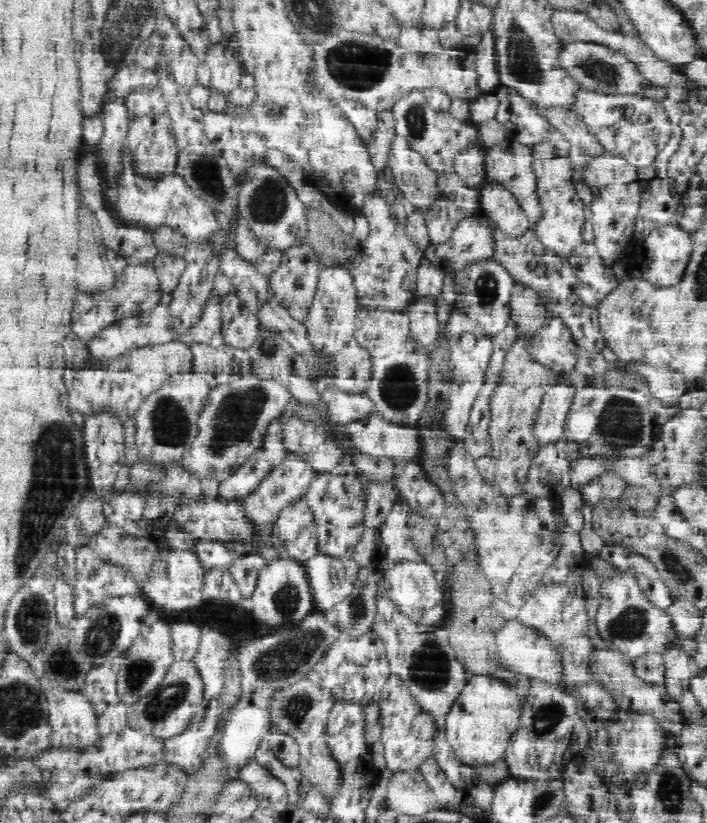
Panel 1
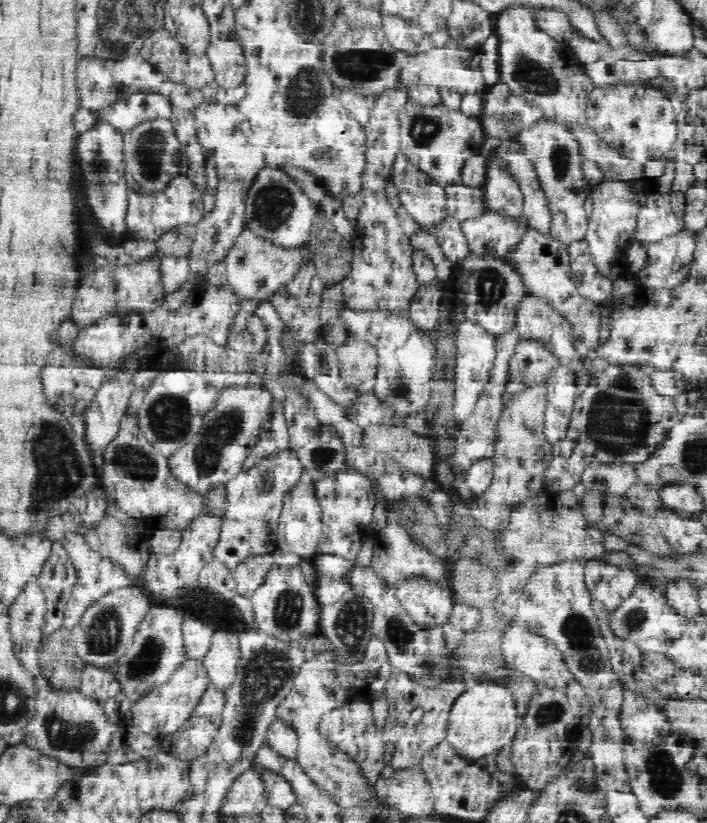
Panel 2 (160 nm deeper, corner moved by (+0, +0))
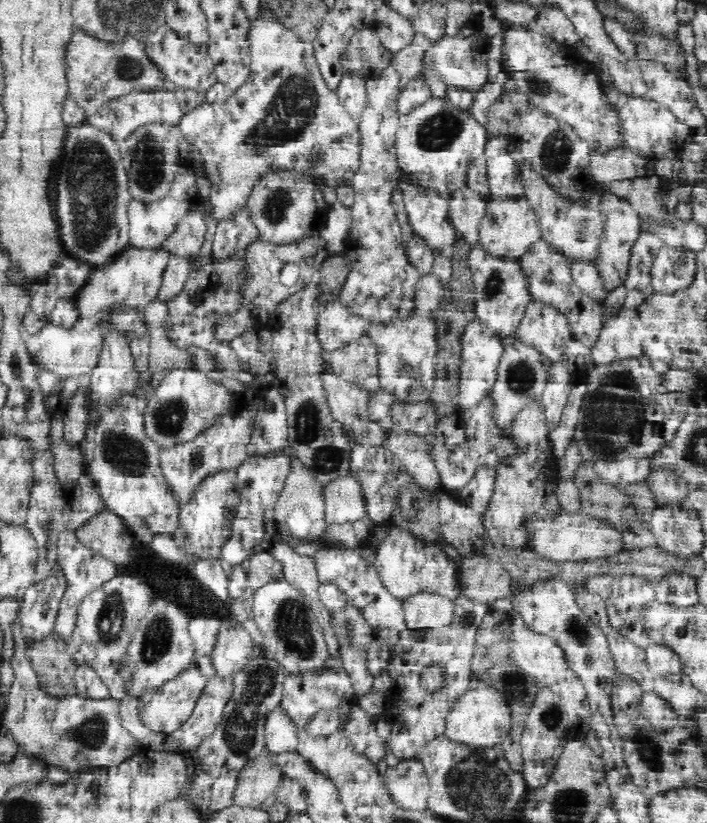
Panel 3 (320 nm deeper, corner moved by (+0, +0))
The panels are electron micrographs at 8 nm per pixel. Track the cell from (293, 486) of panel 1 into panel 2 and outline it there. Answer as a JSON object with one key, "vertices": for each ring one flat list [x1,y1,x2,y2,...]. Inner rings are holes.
{"vertices":[[284,450,229,480,225,484,227,508,221,520,218,540,211,550,214,560,232,571,246,557,271,554,276,549,278,521,286,494,296,488,304,470,298,455]]}

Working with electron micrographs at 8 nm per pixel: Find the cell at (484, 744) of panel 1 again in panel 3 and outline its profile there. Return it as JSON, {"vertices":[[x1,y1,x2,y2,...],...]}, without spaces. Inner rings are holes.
{"vertices":[[475,683,453,704,447,715,445,736,458,744,474,749,488,749,502,745,513,732,510,705,499,690]]}

